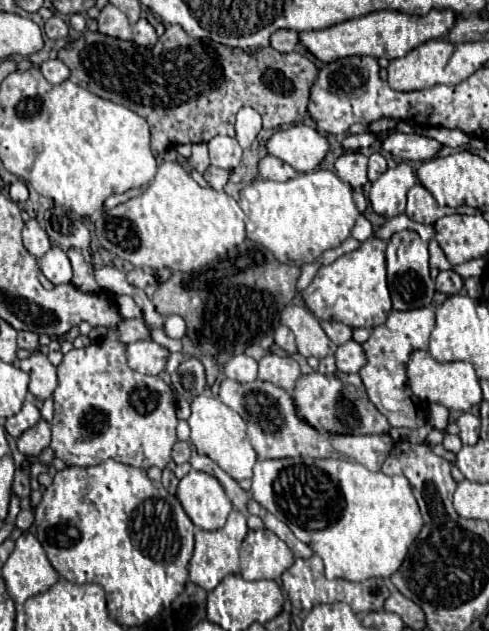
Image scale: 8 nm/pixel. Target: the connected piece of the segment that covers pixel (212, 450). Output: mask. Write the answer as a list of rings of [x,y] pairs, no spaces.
[[[197,395],[191,401],[191,417],[187,423],[191,427],[191,443],[197,447],[199,453],[211,457],[235,481],[249,479],[253,475],[251,469],[257,461],[257,455],[247,439],[245,421],[241,419],[237,411],[229,409],[225,403],[221,403],[213,395]]]

